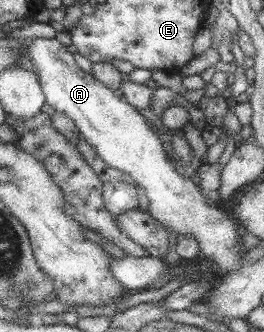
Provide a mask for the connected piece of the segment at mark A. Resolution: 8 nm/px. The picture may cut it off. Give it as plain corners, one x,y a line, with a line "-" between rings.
33,38
25,41
25,47
37,71
44,103
51,106
54,112
70,118
80,136
85,138
89,146
93,146
97,156
109,168
121,170
134,184
143,188
149,202
149,216
169,233
177,234
177,238
191,238
198,245
198,258
212,267
216,277
221,278
239,268
248,250
242,246
235,222
219,209
217,203
207,203
190,177
185,178
177,172
167,157
169,150
165,140
149,129
138,109
116,96
91,73
81,71
67,47
54,38

